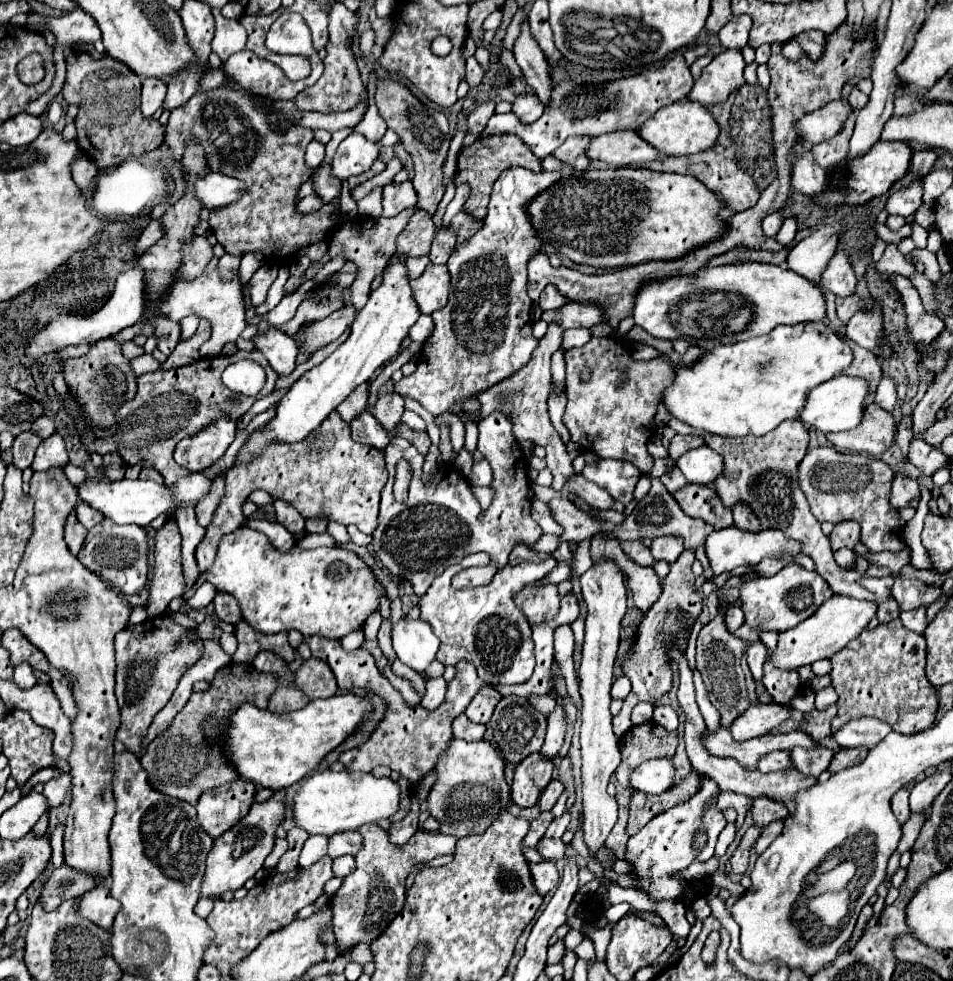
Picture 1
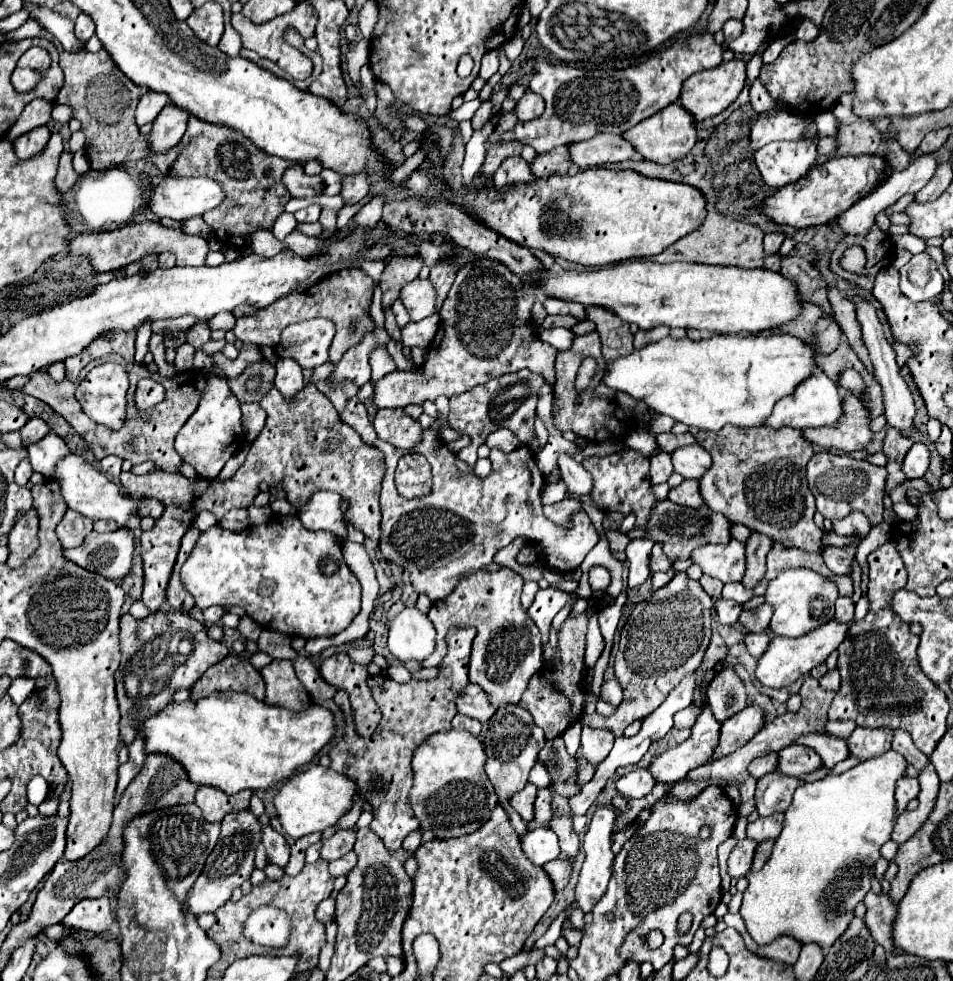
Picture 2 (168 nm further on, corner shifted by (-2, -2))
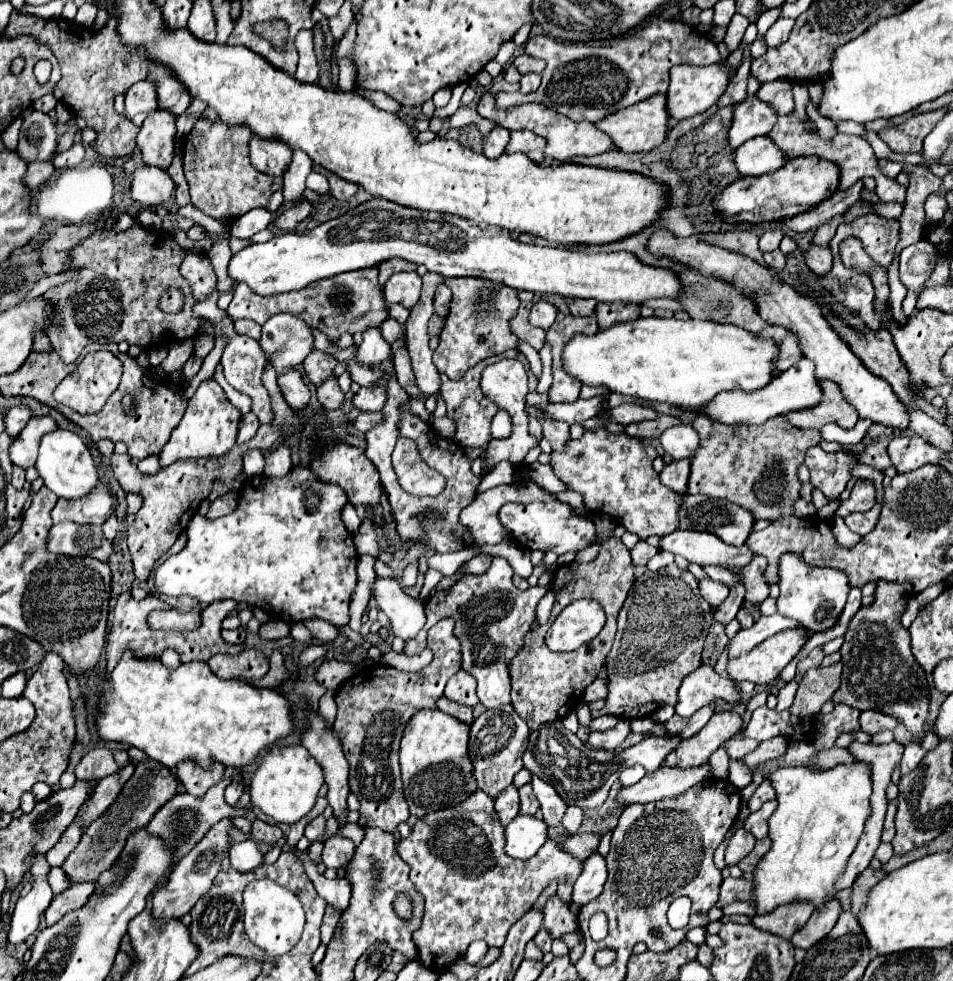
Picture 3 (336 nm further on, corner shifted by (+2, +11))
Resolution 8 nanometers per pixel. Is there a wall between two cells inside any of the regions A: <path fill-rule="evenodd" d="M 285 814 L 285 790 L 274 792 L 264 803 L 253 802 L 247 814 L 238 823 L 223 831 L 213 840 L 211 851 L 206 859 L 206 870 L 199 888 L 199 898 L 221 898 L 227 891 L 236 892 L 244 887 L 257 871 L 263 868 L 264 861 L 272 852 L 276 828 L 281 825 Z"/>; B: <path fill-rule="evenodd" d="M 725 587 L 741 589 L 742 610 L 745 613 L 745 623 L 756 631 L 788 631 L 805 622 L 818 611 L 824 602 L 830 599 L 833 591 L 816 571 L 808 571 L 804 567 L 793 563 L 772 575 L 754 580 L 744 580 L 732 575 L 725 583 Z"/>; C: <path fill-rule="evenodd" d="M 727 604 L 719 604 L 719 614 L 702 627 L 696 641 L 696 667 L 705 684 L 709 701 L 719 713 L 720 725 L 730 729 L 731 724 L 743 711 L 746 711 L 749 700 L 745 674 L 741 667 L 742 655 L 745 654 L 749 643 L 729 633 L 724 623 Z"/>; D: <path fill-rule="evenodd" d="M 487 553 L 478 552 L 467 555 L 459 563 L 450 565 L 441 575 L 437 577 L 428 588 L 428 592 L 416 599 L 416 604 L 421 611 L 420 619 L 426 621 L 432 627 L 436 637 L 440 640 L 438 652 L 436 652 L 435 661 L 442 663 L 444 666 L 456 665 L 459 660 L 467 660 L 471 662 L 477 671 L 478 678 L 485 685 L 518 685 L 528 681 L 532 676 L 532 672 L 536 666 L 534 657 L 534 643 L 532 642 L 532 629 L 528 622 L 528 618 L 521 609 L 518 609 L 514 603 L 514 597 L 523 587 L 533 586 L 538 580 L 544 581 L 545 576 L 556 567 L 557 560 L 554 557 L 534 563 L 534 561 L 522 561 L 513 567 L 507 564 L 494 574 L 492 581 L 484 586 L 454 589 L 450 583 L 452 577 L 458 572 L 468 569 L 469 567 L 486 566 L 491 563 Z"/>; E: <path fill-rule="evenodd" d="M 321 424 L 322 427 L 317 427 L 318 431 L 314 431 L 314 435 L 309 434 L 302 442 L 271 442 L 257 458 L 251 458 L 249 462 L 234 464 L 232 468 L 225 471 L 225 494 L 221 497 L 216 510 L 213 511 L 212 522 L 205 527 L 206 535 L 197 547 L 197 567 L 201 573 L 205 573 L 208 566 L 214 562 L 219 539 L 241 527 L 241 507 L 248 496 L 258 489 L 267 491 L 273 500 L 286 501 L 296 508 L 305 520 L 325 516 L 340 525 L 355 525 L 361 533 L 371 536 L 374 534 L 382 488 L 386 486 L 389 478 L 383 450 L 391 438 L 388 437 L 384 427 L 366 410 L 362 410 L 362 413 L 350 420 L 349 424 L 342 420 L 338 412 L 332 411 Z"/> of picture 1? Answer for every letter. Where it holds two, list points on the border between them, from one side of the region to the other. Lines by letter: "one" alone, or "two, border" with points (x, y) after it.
A: one
B: one
C: one
D: one
E: two, border (349, 424), (350, 434), (358, 442), (373, 446), (382, 451)

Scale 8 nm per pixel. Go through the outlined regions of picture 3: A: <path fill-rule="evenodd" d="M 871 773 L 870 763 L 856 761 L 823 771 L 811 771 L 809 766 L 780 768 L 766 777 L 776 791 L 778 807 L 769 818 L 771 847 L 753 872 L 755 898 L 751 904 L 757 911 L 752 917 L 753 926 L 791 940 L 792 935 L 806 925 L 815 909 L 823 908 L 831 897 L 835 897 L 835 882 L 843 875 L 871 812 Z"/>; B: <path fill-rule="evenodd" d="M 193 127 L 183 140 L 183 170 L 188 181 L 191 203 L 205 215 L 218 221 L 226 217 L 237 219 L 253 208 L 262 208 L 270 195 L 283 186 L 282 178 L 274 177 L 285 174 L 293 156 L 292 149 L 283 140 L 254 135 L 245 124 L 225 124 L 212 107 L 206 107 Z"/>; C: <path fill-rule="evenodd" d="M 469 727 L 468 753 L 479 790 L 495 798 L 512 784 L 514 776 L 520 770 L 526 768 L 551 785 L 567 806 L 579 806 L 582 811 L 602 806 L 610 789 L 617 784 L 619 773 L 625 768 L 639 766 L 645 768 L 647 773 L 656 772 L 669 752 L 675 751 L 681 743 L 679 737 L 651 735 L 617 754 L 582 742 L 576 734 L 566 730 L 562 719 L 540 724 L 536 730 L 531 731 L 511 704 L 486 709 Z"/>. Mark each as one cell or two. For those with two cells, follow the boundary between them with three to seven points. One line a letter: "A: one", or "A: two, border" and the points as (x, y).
A: two, border (815, 908), (809, 902), (801, 899), (794, 902), (781, 903), (773, 910), (757, 915)
B: two, border (251, 133), (247, 145), (251, 165), (264, 173), (275, 176)
C: two, border (531, 731), (527, 739), (527, 746), (521, 755), (524, 767)

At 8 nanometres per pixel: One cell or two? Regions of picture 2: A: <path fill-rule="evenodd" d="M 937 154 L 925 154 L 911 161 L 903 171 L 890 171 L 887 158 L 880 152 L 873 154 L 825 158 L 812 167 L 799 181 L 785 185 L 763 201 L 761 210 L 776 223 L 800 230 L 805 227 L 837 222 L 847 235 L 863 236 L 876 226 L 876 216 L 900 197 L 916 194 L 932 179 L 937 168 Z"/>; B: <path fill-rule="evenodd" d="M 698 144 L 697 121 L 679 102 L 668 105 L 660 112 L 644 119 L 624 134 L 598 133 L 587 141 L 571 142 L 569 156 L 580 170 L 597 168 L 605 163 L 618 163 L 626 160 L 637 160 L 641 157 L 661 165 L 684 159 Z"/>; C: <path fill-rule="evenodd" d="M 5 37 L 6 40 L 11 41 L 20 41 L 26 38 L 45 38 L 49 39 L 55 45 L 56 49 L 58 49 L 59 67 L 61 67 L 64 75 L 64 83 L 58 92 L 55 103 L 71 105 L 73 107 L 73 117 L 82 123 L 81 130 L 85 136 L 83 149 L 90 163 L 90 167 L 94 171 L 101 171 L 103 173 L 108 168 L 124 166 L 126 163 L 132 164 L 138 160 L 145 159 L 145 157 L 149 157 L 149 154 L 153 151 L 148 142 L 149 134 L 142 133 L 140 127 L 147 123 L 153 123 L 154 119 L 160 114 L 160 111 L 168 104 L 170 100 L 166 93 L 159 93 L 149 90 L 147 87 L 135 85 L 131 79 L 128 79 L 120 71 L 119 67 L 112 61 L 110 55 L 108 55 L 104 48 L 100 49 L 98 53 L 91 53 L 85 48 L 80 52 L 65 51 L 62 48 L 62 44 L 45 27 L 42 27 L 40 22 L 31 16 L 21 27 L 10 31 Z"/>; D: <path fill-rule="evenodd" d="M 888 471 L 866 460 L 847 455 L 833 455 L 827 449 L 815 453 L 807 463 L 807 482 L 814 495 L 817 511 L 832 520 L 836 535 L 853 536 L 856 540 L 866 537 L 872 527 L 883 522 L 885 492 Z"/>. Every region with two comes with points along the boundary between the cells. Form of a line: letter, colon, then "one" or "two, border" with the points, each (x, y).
A: two, border (890, 171), (887, 177), (874, 190), (844, 210), (836, 220)
B: two, border (623, 134), (622, 136), (640, 156)
C: two, border (149, 90), (138, 100), (135, 107), (134, 119), (139, 127)
D: two, border (832, 520), (842, 518), (852, 510), (859, 510), (872, 526)

